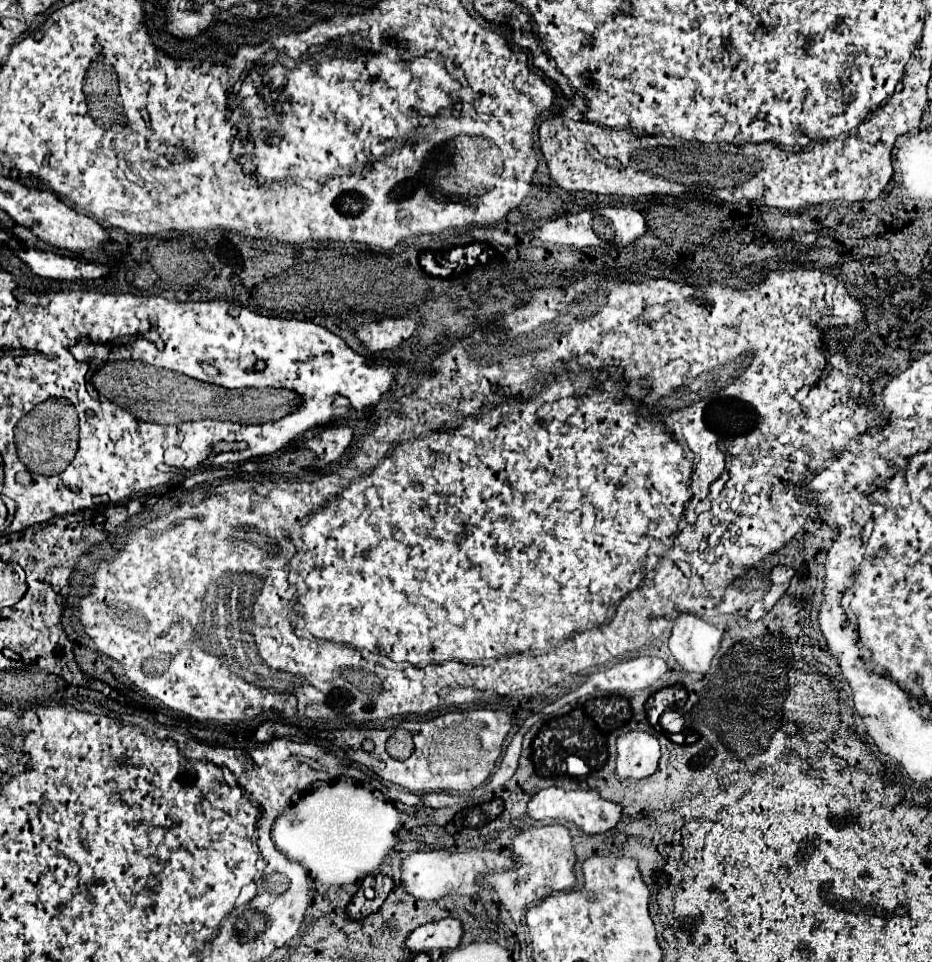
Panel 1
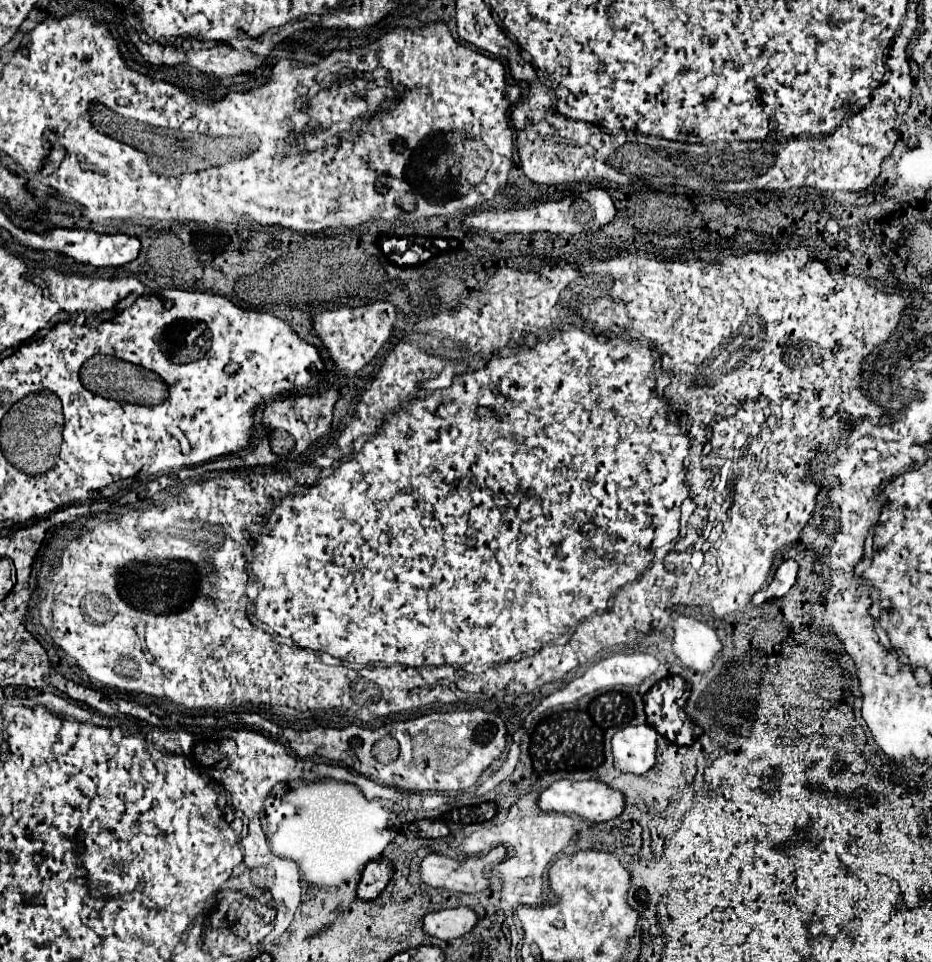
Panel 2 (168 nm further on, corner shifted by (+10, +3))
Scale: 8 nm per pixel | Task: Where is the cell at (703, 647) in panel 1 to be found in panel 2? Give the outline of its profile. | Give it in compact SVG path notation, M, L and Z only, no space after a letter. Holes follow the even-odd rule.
M679 616L673 620L673 652L683 666L705 672L711 668L711 662L719 650L721 642L715 630L707 624L689 616Z

